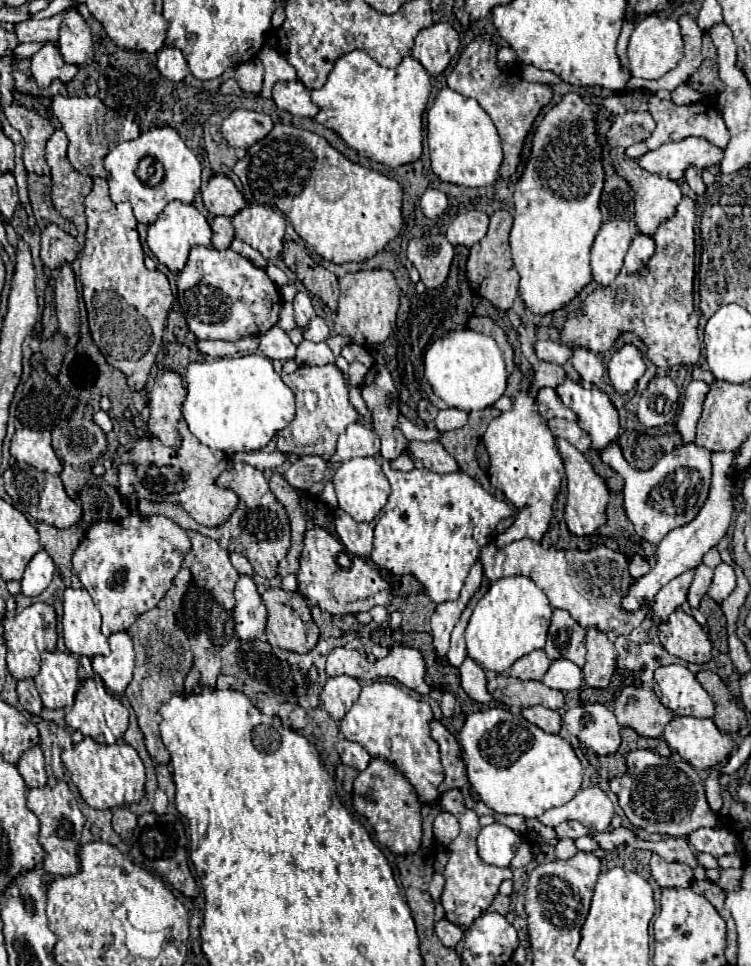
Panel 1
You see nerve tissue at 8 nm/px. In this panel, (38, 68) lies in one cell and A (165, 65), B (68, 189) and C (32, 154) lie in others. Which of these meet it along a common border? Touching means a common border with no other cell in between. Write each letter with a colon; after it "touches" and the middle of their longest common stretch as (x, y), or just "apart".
A: apart
B: apart
C: apart

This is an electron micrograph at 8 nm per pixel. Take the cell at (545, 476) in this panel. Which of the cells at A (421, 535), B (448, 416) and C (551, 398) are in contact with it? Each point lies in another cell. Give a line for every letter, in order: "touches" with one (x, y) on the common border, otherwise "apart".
A: touches (511, 506)
B: apart
C: touches (538, 408)

